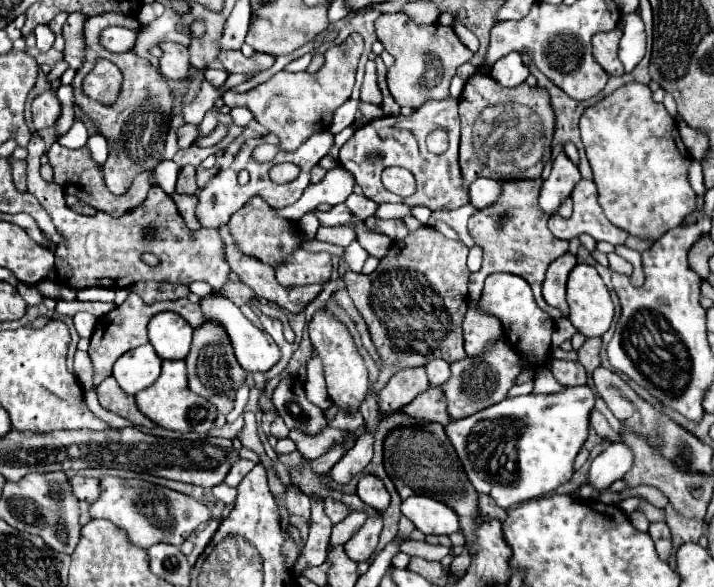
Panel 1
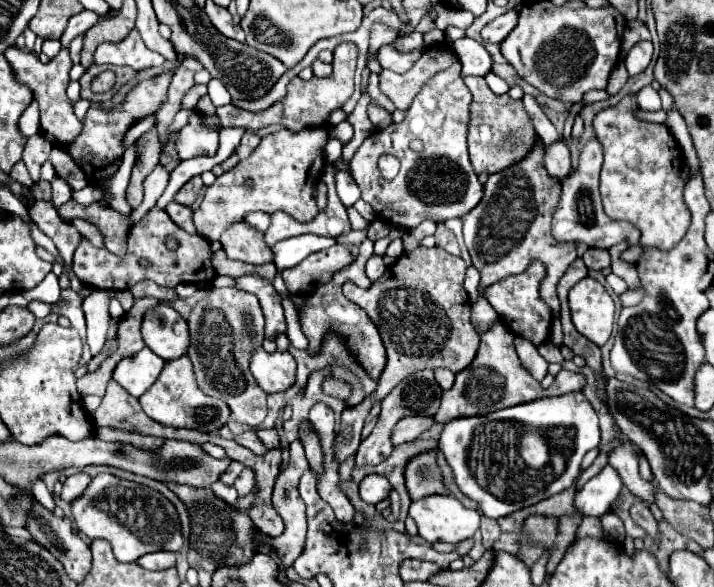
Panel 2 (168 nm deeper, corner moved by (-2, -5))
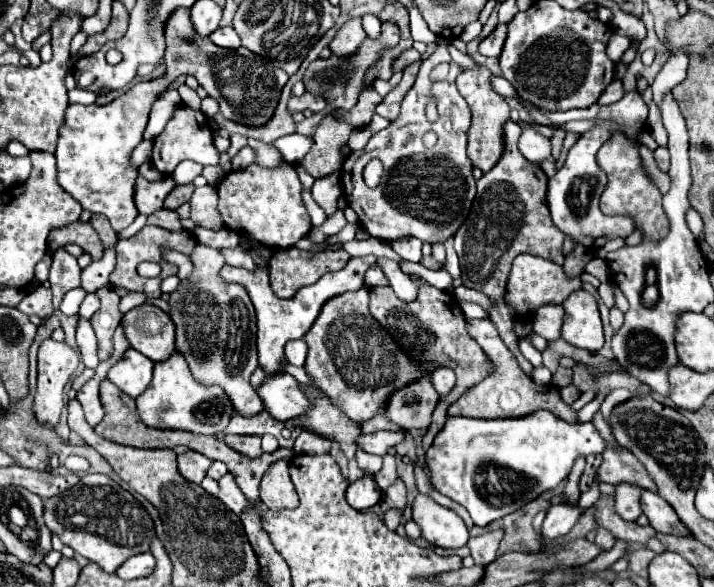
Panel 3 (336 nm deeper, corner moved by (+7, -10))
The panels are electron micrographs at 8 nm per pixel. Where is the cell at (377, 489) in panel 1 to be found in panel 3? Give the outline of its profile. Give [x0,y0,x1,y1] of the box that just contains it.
[345,475,381,511]

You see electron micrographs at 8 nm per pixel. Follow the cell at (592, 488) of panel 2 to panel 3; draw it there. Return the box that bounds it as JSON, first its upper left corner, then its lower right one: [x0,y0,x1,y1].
[541,503,583,539]

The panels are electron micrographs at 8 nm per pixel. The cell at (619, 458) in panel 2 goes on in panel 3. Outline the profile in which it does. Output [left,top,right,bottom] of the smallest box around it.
[641,489,689,535]

